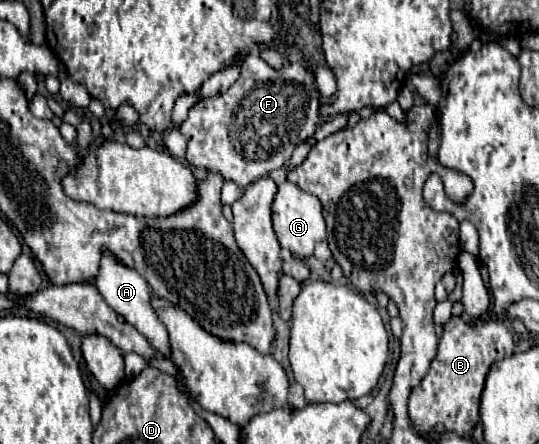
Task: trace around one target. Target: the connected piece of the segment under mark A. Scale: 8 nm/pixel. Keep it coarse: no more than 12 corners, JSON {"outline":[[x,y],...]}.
{"outline":[[107,249],[95,287],[105,303],[169,357],[147,281]]}

